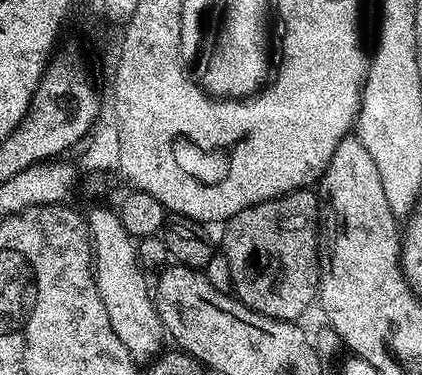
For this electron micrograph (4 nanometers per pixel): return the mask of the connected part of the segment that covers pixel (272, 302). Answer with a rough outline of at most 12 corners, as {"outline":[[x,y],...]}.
{"outline":[[319,196],[264,200],[224,225],[232,295],[300,321],[319,279]]}

